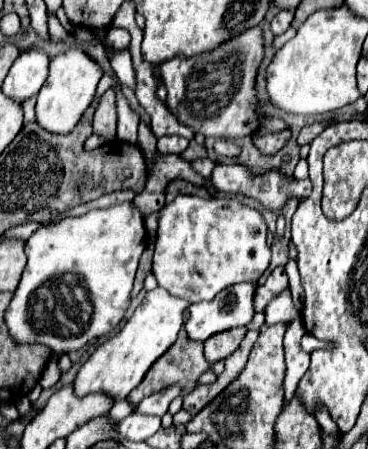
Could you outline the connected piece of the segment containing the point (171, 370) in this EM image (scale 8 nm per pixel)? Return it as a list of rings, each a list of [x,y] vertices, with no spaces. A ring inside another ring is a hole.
[[[182,329],[176,345],[172,345],[150,367],[138,389],[134,389],[134,393],[128,395],[128,401],[132,409],[136,409],[144,397],[156,393],[158,389],[164,389],[166,385],[182,385],[186,393],[196,387],[198,377],[208,369],[210,367],[204,359],[204,345],[198,345],[198,341],[190,341]]]

